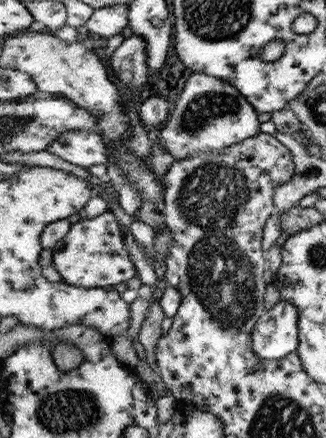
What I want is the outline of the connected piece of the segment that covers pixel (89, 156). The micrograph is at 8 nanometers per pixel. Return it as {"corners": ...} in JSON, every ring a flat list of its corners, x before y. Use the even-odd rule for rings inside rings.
{"corners":[[71,130,65,132,49,148,54,154,86,168,108,164,108,145,102,133,96,130]]}

